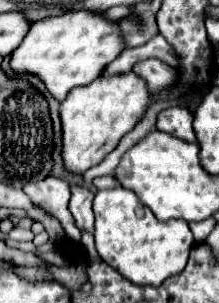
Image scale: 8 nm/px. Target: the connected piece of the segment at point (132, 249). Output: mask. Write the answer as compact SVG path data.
M125 188L99 190L93 200L95 214L95 248L103 262L115 268L125 280L137 286L159 286L167 278L181 274L191 248L195 246L193 234L185 220L159 222L153 212L147 210L135 192L127 192Z

